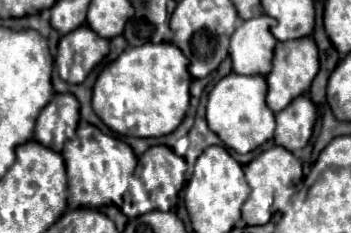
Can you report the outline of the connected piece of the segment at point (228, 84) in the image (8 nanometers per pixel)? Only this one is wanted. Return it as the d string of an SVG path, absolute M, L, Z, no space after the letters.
M230 73L216 83L216 87L208 95L206 105L206 121L208 127L224 141L226 147L248 153L262 143L266 143L274 135L274 113L268 109L264 101L266 93L266 79L262 75L238 75Z

